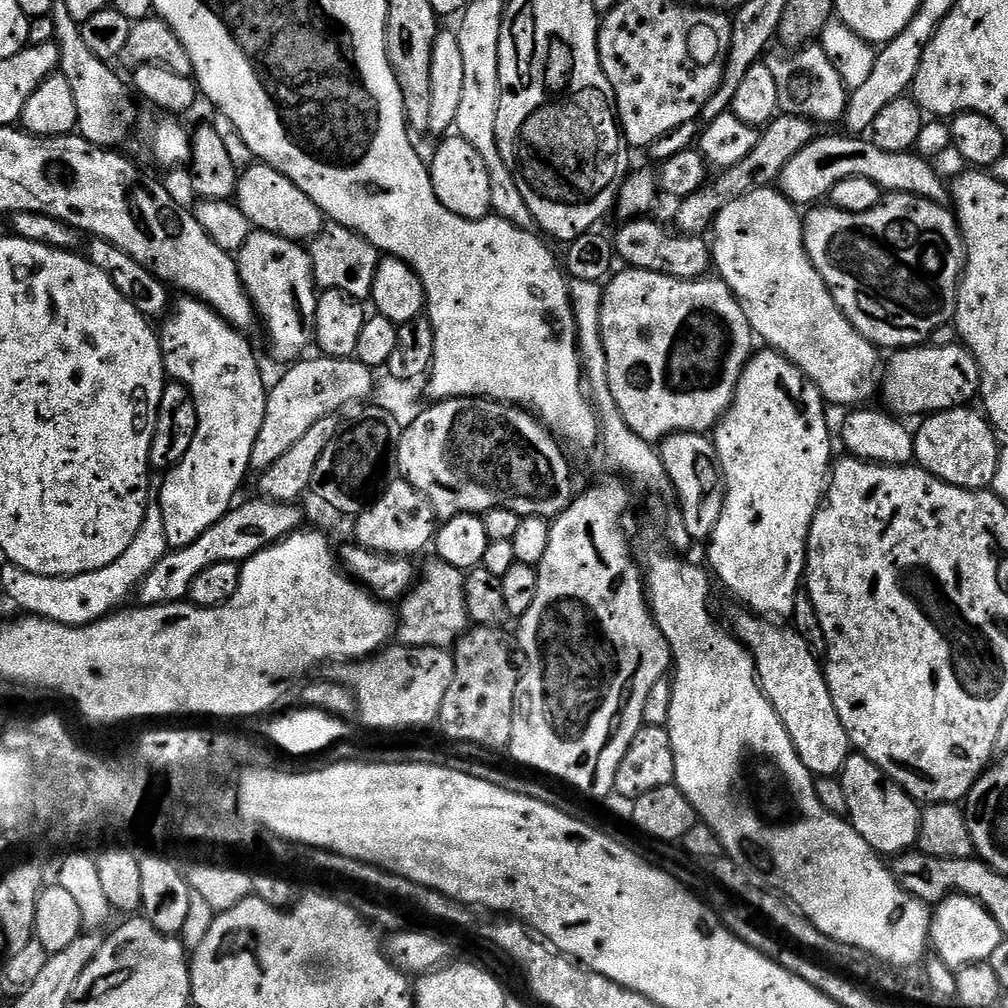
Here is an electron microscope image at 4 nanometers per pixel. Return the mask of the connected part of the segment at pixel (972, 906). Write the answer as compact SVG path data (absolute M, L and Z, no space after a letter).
M953 894L946 897L935 905L931 918L932 924L928 928L931 951L954 970L991 961L994 950L998 950L1006 938L996 919L969 896Z

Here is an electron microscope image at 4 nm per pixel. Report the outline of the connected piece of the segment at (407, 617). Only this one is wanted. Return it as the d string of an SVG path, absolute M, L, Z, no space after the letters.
M432 558L419 573L411 589L399 601L398 640L410 648L451 649L456 641L468 631L470 621L466 610L464 593L465 573L450 566L445 560Z

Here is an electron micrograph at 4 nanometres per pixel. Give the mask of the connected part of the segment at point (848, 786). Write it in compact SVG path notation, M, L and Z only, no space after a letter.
M859 754L849 755L838 778L842 782L842 790L846 790L847 819L852 829L875 852L895 858L900 853L917 847L920 839L921 805L899 784L895 784L878 765L870 762L870 758Z

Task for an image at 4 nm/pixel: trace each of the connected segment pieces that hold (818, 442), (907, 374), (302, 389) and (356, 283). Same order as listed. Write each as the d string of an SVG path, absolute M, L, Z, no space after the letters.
M775 350L757 351L752 359L744 367L742 378L736 387L736 393L732 399L732 404L728 407L728 412L714 429L714 443L716 453L720 459L720 472L724 475L724 505L722 514L718 518L718 526L714 526L712 539L707 541L708 564L707 567L714 573L715 579L725 584L738 599L744 603L745 609L759 614L764 618L780 618L776 616L791 617L794 610L797 592L801 591L802 581L806 576L806 565L808 563L808 535L810 526L814 522L814 514L818 510L821 498L824 497L824 490L828 486L830 469L834 464L832 456L832 436L828 433L828 416L824 413L826 401L820 395L819 390L812 385L811 380L805 376L803 370L797 364L792 364L785 356L781 356Z
M959 343L941 348L901 348L889 356L892 357L889 360L887 357L886 367L882 372L882 392L884 388L884 400L889 404L887 407L897 417L920 418L925 414L944 412L949 408L968 406L972 404L972 399L977 399L980 391L980 367L972 353Z
M355 358L301 359L287 369L288 372L276 385L271 385L266 402L266 418L262 418L262 430L258 430L258 440L254 442L251 471L259 474L266 471L318 418L339 413L339 408L356 404L372 392L373 369L361 364Z
M329 223L310 241L312 278L321 289L341 292L354 300L367 301L372 295L374 274L382 254L365 236L351 232L341 224Z

